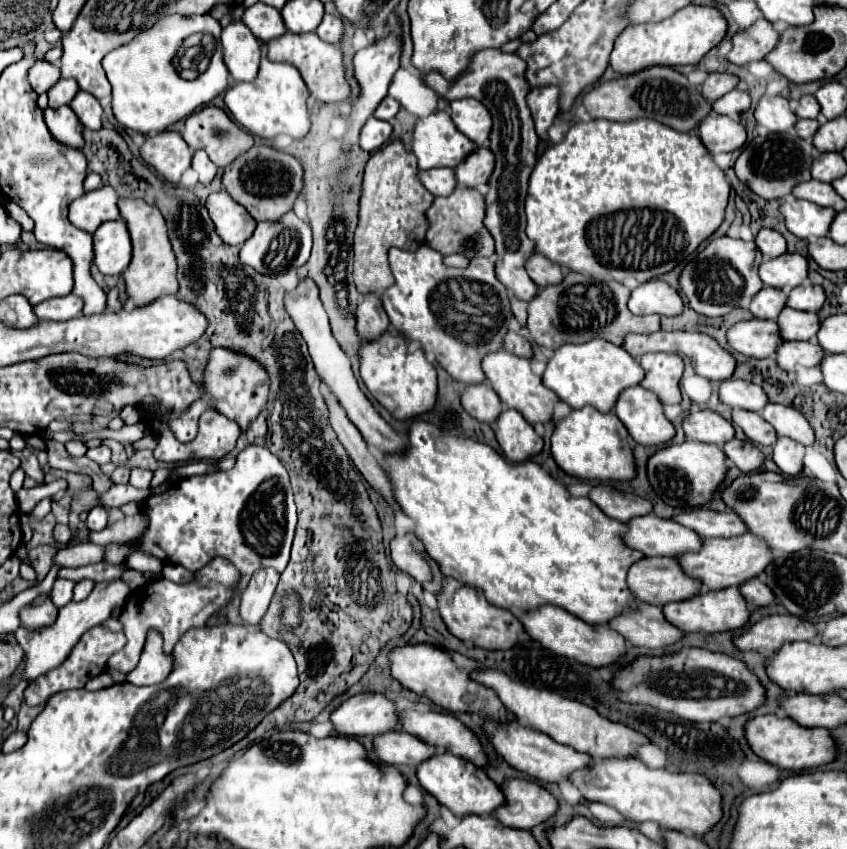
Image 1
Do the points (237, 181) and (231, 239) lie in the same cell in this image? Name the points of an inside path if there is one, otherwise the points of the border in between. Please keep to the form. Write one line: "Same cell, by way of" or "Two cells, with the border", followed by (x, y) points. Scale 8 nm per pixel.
Two cells, with the border (223, 188), (257, 222)

